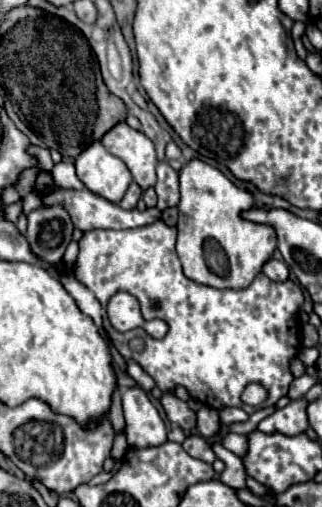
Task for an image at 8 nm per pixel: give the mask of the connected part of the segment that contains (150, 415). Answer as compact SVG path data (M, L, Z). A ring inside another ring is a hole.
M129 387L123 393L123 411L129 445L143 449L167 441L165 423L141 387Z

